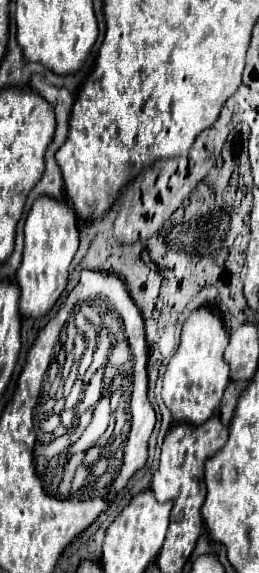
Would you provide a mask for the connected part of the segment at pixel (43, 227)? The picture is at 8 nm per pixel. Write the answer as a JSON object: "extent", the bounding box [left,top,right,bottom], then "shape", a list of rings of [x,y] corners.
{"extent":[17,196,79,318],"shape":[[[39,196],[33,202],[25,222],[23,262],[17,270],[17,282],[21,286],[19,310],[23,316],[41,318],[55,306],[57,298],[67,286],[69,264],[77,248],[79,248],[79,230],[75,212],[65,202],[59,202],[51,196]]]}

